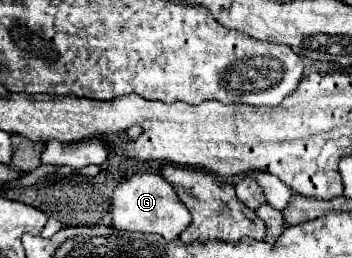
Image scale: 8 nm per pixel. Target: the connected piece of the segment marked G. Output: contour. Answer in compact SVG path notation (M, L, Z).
M135 173L131 179L125 179L113 197L113 227L123 231L141 231L157 233L165 241L173 241L185 231L191 223L189 209L181 203L173 185L157 173Z

